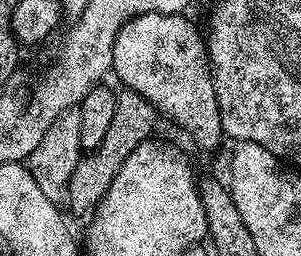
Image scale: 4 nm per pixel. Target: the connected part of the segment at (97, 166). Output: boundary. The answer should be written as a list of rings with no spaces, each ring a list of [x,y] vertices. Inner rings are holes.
[[[125,89],[118,94],[115,118],[111,120],[111,129],[107,129],[107,137],[94,151],[82,154],[77,162],[75,173],[71,175],[71,181],[67,188],[67,207],[73,211],[92,212],[101,198],[111,189],[111,181],[115,181],[115,173],[123,169],[123,161],[139,149],[143,141],[147,141],[154,134],[157,127],[159,113],[153,108],[152,103],[139,93]]]

